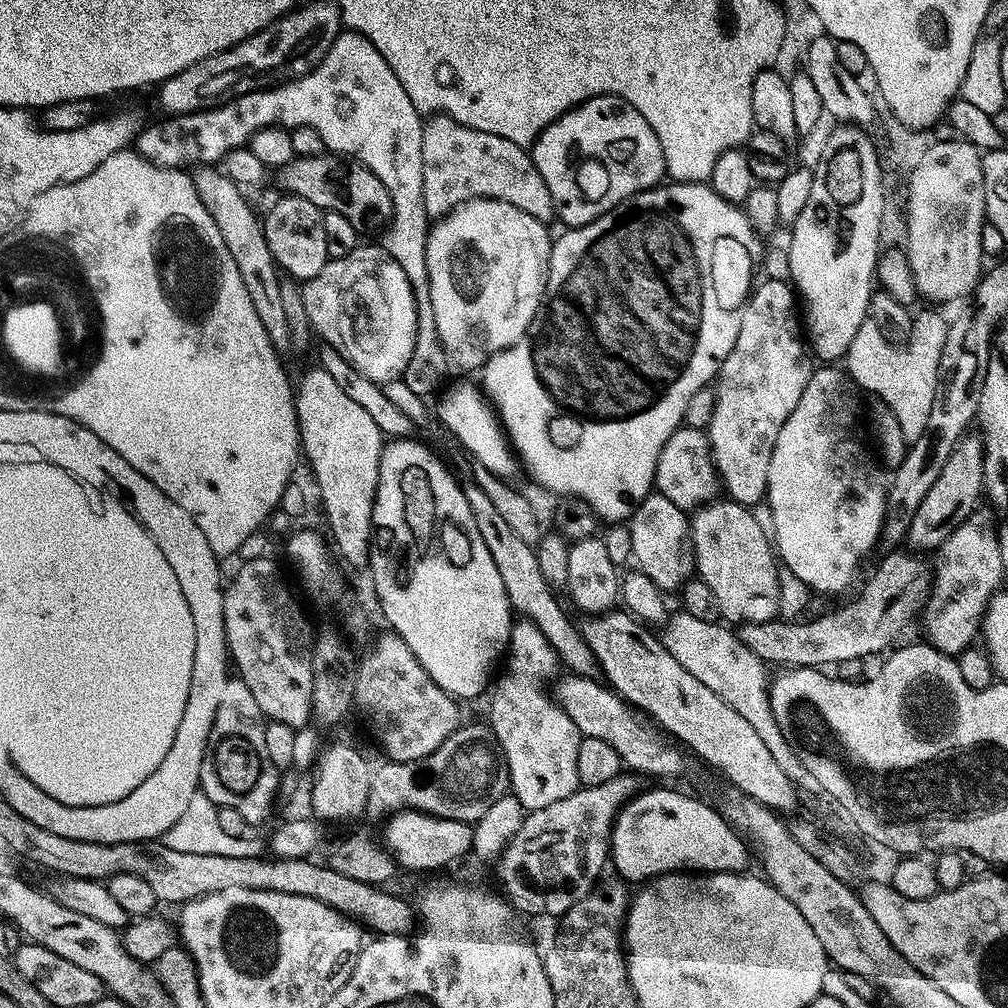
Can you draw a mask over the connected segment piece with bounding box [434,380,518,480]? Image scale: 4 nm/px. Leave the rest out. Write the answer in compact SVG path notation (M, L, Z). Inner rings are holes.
M460 380L457 384L450 384L439 393L439 396L441 395L440 405L434 408L435 415L440 423L451 435L452 432L456 435L457 442L490 475L501 476L504 480L514 479L516 468L518 472L518 457L512 445L508 442L500 418L496 414L496 409L492 407L488 397L484 395L481 385L479 383L471 384L468 380Z

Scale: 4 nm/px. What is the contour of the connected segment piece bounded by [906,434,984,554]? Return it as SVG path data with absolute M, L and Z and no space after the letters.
M965 434L953 448L949 460L942 466L937 481L930 486L930 490L922 498L922 504L914 513L910 522L906 544L909 549L917 553L926 554L926 551L940 547L946 538L967 516L977 509L979 500L982 500L984 475L982 462L984 461L984 442L979 435Z

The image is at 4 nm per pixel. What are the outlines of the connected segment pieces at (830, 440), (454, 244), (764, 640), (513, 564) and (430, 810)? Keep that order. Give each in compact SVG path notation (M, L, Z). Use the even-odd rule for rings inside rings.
M820 366L813 371L812 376L806 382L806 390L802 390L802 398L798 398L798 406L786 418L782 430L778 430L778 442L774 442L774 450L770 458L770 474L768 475L768 491L766 493L766 505L772 511L771 535L774 537L774 548L782 561L783 567L793 572L805 586L813 593L818 592L844 592L852 584L856 576L856 567L863 562L864 556L868 555L877 547L877 540L880 537L880 530L884 524L885 512L885 481L880 481L880 472L876 469L877 461L868 457L860 436L856 433L856 419L860 416L861 389L856 387L852 377L847 371L836 369L836 366Z
M477 196L475 200L464 200L454 210L450 210L445 216L439 217L428 229L428 241L426 242L426 270L430 284L430 306L434 308L434 326L438 326L438 338L446 350L449 361L460 368L483 369L484 363L504 348L509 348L518 338L528 335L528 327L538 310L540 301L544 295L544 282L548 279L548 259L552 253L553 237L548 237L545 221L536 220L530 214L518 210L510 202L493 200L490 196Z
M906 550L888 553L879 559L880 564L852 602L808 622L777 618L764 623L744 623L735 629L736 637L760 660L776 666L824 668L826 664L881 655L897 643L896 638L927 603L932 568L923 560Z
M464 480L462 487L466 494L466 502L470 502L470 514L474 514L474 526L478 526L478 534L482 534L482 542L486 542L486 550L490 550L490 558L501 575L506 587L509 607L523 619L532 623L536 632L546 634L546 645L560 659L561 665L569 673L577 676L595 677L598 665L590 646L583 639L577 625L567 624L568 616L556 605L557 593L553 591L542 576L533 545L522 542L519 531L504 517L504 512L492 501L492 496L480 484L472 480Z
M482 723L457 727L442 746L426 758L398 762L388 760L371 769L368 781L367 811L387 818L398 812L425 812L438 818L461 820L467 824L480 820L494 802L509 791L508 768L489 729Z

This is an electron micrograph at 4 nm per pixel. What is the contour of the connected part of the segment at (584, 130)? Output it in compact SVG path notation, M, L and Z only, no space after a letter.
M592 96L589 100L577 104L569 112L563 112L550 126L546 126L540 131L539 138L536 139L535 144L531 145L530 155L536 163L538 174L542 174L542 182L546 182L546 190L550 190L555 219L557 221L560 219L568 228L581 228L582 225L589 224L599 216L607 214L612 208L617 208L634 194L644 192L647 188L657 187L666 176L666 150L660 145L659 138L646 122L646 118L642 118L642 114L638 114L638 110L634 106L630 106L630 102L626 102L620 96Z

